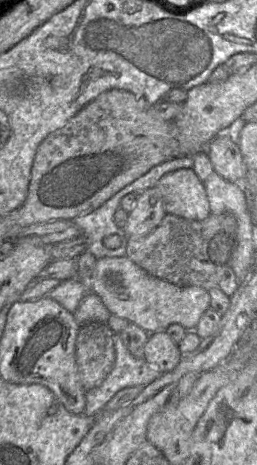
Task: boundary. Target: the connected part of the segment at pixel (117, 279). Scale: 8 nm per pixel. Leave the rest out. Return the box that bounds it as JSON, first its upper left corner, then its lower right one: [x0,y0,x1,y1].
[89,256,210,334]

